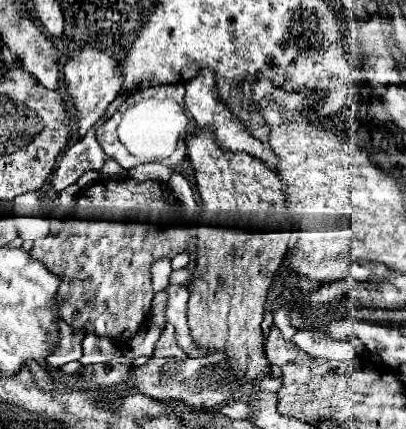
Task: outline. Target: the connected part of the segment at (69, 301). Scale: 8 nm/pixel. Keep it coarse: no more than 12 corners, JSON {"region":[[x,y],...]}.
{"region":[[70,220],[30,256],[76,332],[130,340],[186,228]]}

